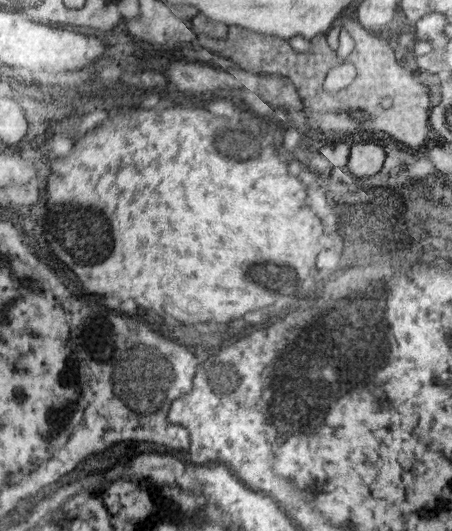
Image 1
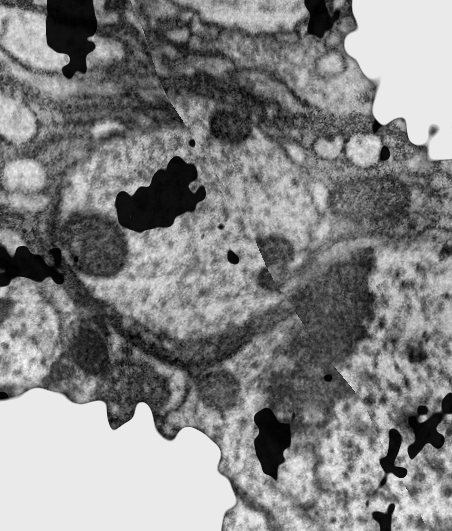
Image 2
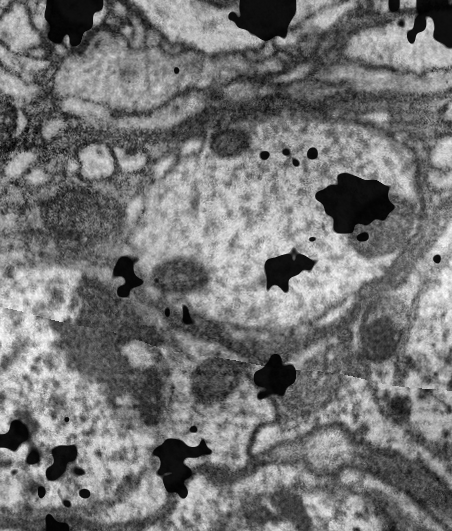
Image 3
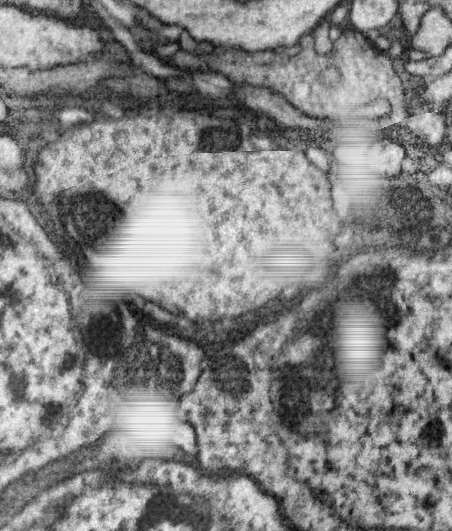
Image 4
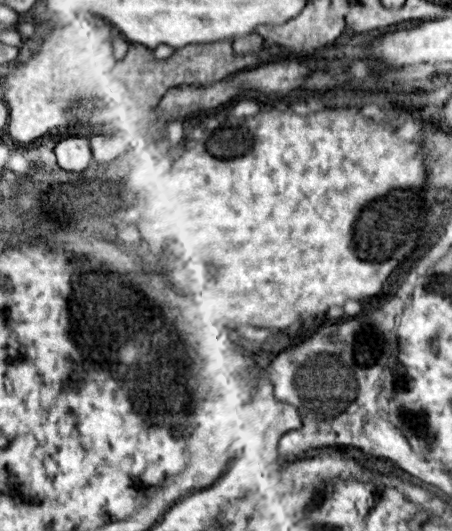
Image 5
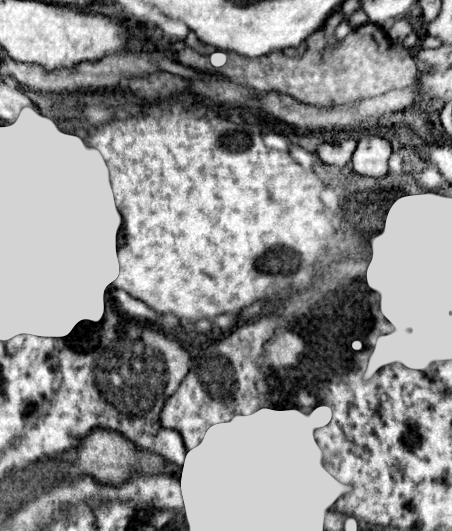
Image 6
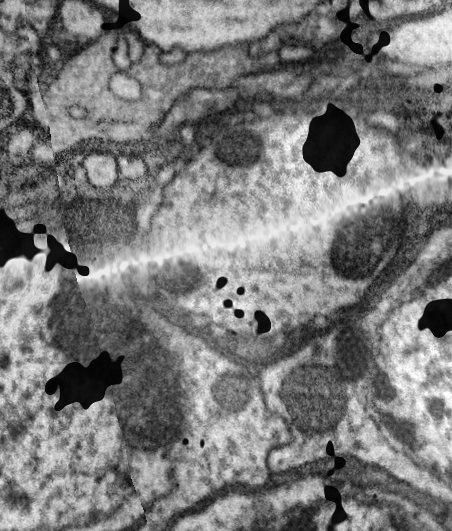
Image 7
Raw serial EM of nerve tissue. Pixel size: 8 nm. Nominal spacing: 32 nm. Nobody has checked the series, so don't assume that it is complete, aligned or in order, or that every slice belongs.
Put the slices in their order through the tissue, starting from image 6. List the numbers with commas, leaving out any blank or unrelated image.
6, 3, 4, 2, 7, 1, 5

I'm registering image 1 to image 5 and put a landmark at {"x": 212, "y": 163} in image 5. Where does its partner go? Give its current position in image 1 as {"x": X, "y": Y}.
{"x": 250, "y": 166}

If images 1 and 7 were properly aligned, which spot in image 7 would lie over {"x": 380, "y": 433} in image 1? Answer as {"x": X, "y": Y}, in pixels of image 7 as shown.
{"x": 63, "y": 419}

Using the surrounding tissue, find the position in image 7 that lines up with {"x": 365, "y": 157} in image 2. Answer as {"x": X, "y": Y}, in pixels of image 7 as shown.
{"x": 101, "y": 177}

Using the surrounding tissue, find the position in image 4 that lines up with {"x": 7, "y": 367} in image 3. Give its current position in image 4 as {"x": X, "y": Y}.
{"x": 445, "y": 368}

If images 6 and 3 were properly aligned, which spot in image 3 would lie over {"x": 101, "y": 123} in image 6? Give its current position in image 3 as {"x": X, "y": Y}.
{"x": 373, "y": 127}

